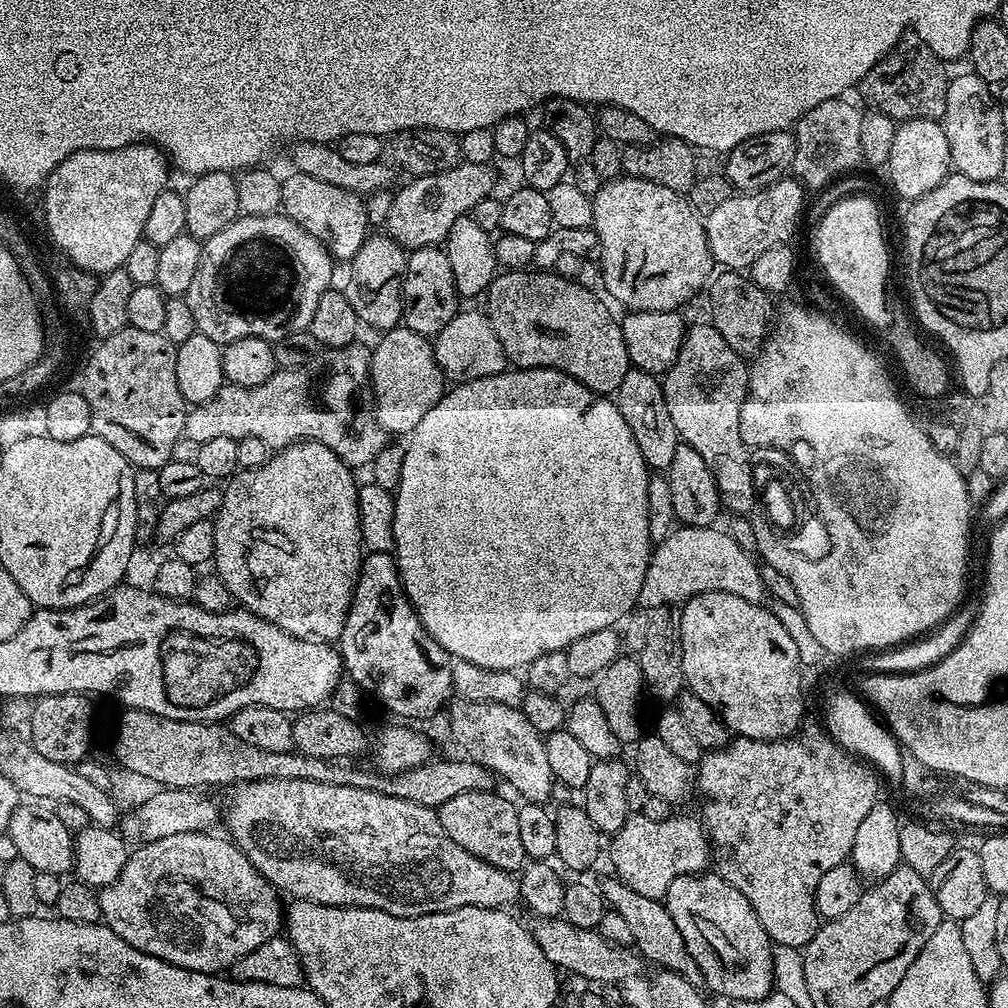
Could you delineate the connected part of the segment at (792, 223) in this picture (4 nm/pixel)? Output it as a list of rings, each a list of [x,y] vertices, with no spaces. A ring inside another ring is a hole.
[[[795,178],[775,180],[770,186],[766,186],[761,192],[740,192],[732,194],[724,202],[706,217],[703,217],[706,242],[709,244],[709,252],[713,261],[724,270],[748,270],[758,254],[770,246],[789,243],[800,224],[800,215],[804,212],[804,194],[806,188]]]

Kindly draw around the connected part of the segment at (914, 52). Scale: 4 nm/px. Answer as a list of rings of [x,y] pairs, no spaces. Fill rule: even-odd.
[[[907,31],[901,36],[900,41],[871,68],[858,85],[858,93],[868,103],[867,107],[873,112],[886,114],[891,120],[903,122],[905,120],[940,120],[946,110],[946,90],[950,79],[949,73],[944,73],[945,65],[935,56],[931,47],[914,31]]]

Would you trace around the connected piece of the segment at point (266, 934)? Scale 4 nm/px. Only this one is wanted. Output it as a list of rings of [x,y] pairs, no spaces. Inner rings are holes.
[[[189,834],[158,838],[148,844],[140,844],[137,852],[136,849],[129,851],[126,866],[122,866],[122,874],[118,874],[118,878],[112,884],[107,884],[106,887],[99,889],[103,923],[107,924],[110,930],[114,930],[114,934],[118,934],[118,938],[122,938],[122,942],[126,942],[134,950],[142,950],[154,958],[162,958],[166,962],[186,970],[213,974],[220,974],[231,969],[232,964],[238,962],[238,958],[250,954],[250,950],[258,950],[258,946],[262,946],[264,942],[277,936],[282,928],[282,904],[280,908],[281,897],[278,895],[277,889],[269,884],[264,875],[257,872],[256,867],[247,860],[246,854],[240,852],[231,839],[223,836],[223,840],[220,836],[212,835],[216,834]]]

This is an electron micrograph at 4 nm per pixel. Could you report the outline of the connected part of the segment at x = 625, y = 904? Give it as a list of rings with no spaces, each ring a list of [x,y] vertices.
[[[609,876],[602,882],[599,881],[598,887],[611,911],[621,914],[626,923],[629,924],[633,945],[637,953],[647,963],[650,961],[656,964],[655,967],[659,969],[674,971],[697,988],[703,985],[704,979],[701,970],[699,970],[694,958],[689,956],[682,934],[678,931],[678,926],[675,925],[668,908],[661,901],[638,894],[636,890],[630,889],[615,876]]]

